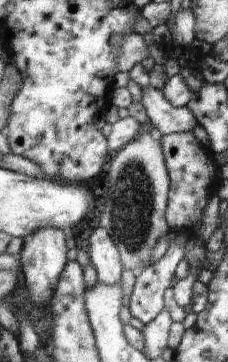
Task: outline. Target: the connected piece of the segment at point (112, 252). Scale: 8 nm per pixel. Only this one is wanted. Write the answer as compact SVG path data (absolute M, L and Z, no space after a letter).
M103 227L95 229L89 237L88 254L101 283L115 285L123 275L117 248L113 236Z

